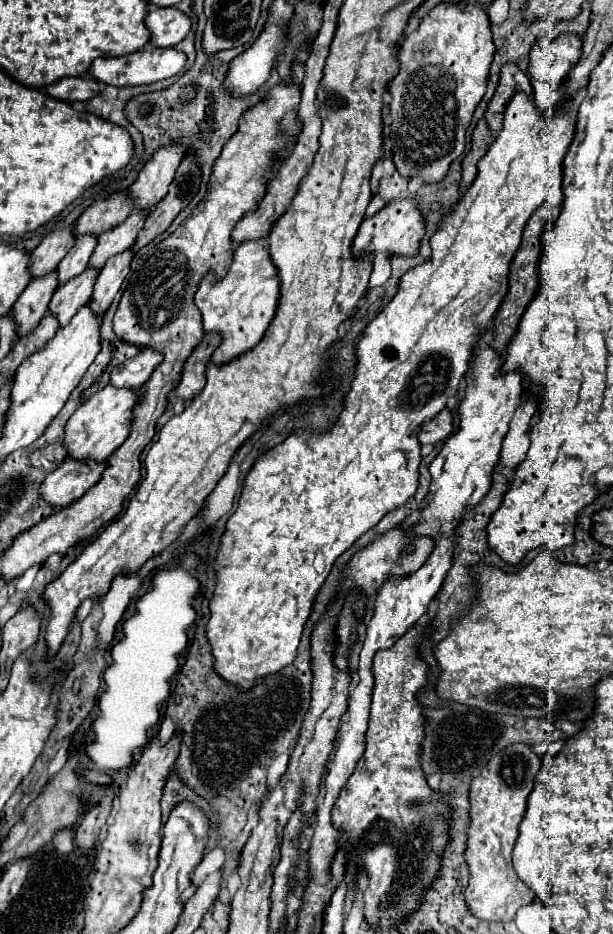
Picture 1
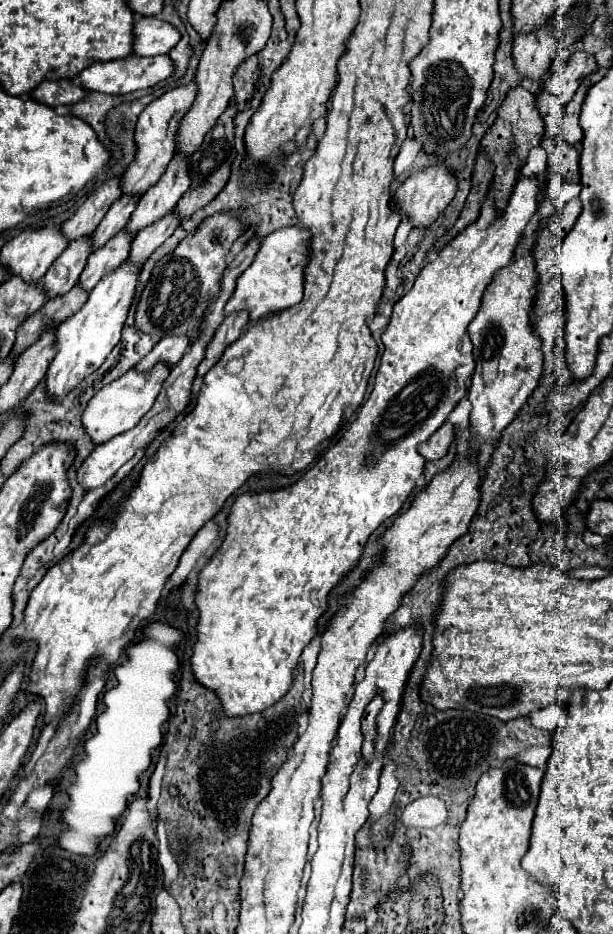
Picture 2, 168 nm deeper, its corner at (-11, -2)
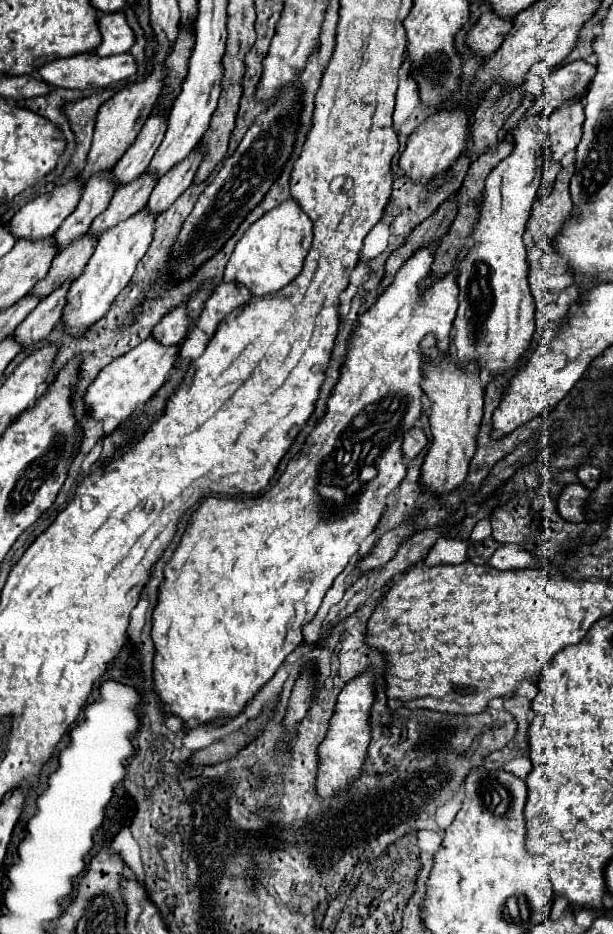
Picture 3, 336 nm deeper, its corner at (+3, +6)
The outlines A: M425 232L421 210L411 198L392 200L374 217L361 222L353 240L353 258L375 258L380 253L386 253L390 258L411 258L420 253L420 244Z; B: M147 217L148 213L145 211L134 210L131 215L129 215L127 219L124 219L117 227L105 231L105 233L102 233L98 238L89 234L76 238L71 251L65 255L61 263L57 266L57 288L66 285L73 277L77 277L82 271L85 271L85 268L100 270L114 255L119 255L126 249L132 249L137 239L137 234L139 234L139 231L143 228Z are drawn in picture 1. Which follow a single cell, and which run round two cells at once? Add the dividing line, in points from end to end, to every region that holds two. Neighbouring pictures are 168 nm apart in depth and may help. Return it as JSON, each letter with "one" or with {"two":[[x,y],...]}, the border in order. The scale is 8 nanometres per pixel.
{"A":"one","B":{"two":[[97,238],[87,262],[88,267]]}}

